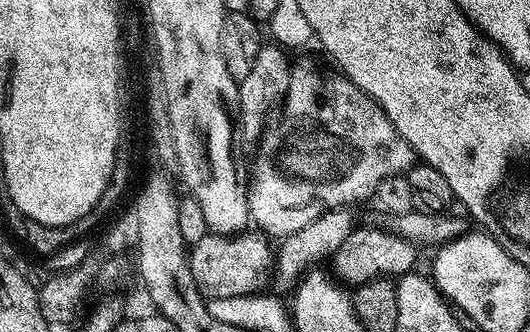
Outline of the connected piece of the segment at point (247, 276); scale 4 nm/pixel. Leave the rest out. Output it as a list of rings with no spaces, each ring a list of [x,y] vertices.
[[[257,229],[231,235],[207,233],[188,248],[191,277],[206,300],[264,292],[269,278],[272,280],[275,275],[275,247],[269,243],[272,243],[270,236]]]

